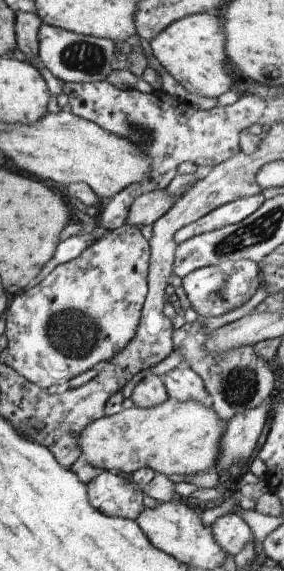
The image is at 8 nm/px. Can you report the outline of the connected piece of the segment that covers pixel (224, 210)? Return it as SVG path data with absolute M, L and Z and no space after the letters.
M259 191L252 196L242 196L217 207L204 217L200 217L200 219L178 229L174 235L174 241L179 244L195 235L241 222L249 215L252 215L264 203L265 199L266 197Z

